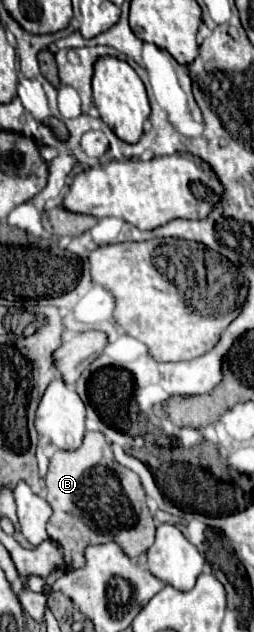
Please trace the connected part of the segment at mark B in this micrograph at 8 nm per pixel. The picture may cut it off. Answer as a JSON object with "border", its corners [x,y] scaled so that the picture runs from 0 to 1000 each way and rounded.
{"border":[[[343,684],[303,712],[217,715],[177,763],[177,788],[209,804],[185,845],[248,864],[264,899],[327,899],[335,867],[366,861],[461,858],[516,883],[547,883],[602,861],[610,826],[579,804],[555,759],[453,728],[406,684]]]}

